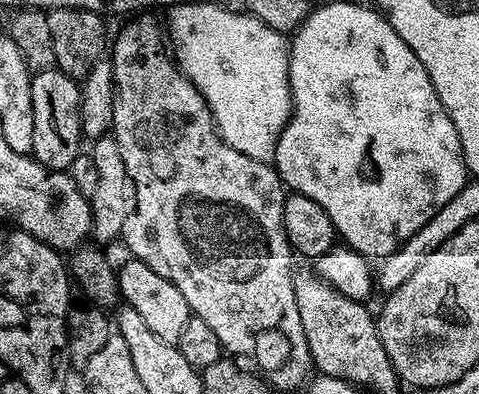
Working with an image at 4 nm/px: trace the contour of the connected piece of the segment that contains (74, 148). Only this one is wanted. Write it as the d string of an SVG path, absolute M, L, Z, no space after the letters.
M49 69L37 71L32 75L30 97L34 105L34 149L32 155L49 171L67 172L81 155L83 143L86 143L84 126L80 120L80 93L82 87L77 80L72 79L65 71Z

